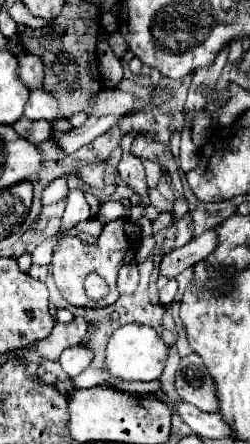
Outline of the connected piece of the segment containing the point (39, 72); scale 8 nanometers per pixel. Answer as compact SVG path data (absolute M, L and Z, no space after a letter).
M21 52L17 56L19 60L19 70L21 70L21 78L25 82L25 86L29 90L41 88L43 86L43 64L41 58L31 54L31 52Z

